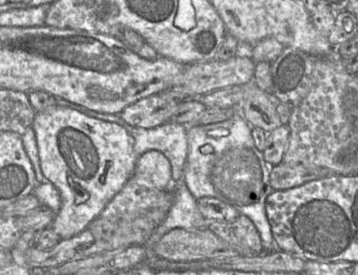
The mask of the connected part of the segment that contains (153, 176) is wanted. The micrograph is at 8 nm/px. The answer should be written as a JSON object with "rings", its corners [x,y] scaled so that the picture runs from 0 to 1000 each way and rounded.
{"rings":[[[416,545],[383,571],[369,644],[391,673],[461,695],[480,669],[478,596],[447,549]]]}

